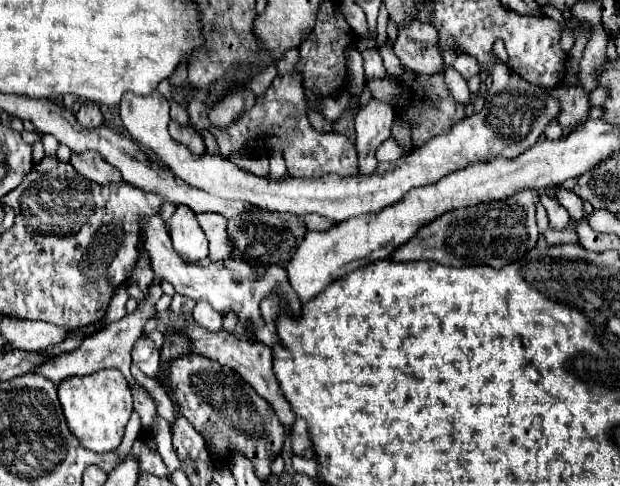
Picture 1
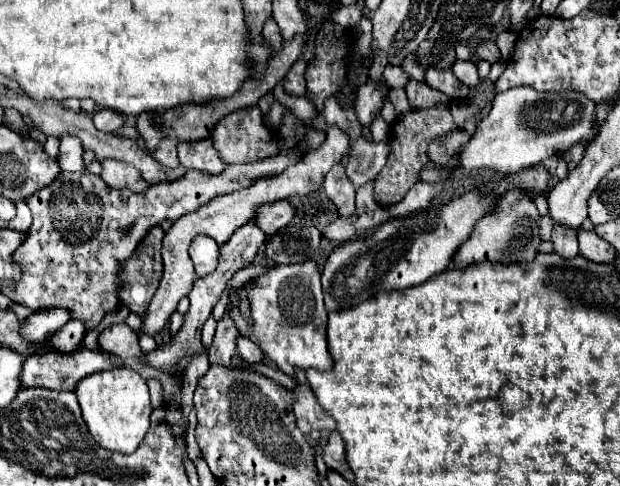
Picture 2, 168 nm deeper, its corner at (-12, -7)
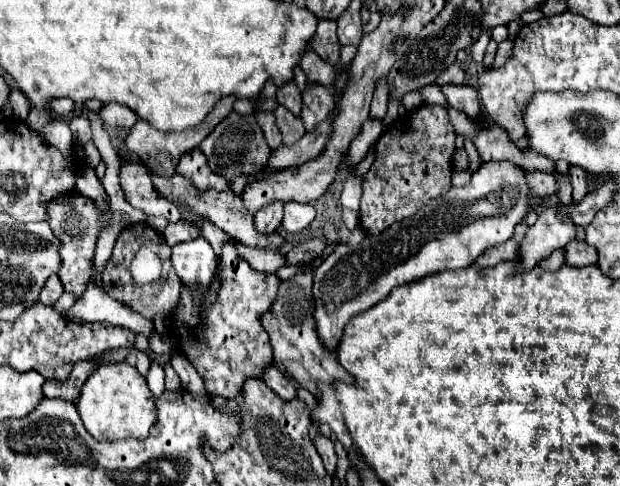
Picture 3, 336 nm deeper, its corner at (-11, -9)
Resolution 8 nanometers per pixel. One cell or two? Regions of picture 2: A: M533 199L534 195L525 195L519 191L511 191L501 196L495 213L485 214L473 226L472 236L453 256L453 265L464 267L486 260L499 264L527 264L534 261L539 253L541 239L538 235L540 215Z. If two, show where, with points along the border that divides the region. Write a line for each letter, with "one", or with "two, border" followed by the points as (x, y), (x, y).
A: one

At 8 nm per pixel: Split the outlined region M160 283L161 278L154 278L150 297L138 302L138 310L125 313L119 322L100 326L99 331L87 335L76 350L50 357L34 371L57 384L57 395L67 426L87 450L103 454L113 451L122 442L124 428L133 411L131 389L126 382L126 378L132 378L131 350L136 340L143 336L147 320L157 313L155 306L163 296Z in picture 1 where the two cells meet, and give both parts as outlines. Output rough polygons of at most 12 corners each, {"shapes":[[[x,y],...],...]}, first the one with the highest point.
{"shapes":[[[163,296],[150,297],[119,322],[100,326],[76,350],[48,358],[34,373],[58,385],[116,368],[130,380],[131,350]],[[116,368],[57,385],[67,426],[98,454],[119,446],[133,411]]]}

